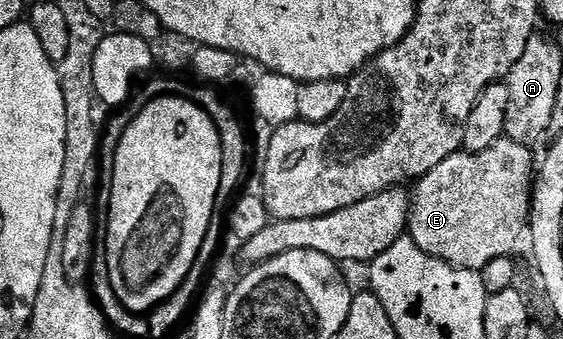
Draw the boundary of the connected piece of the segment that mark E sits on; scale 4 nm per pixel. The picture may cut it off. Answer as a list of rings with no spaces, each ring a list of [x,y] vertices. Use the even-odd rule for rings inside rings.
[[[507,137],[499,139],[490,149],[482,149],[482,153],[456,151],[442,165],[430,169],[415,184],[416,195],[411,196],[408,212],[407,234],[430,257],[438,257],[452,267],[465,267],[467,271],[484,270],[494,257],[512,255],[516,242],[525,238],[526,228],[532,214],[532,192],[534,190],[533,152],[527,147],[518,145]]]

